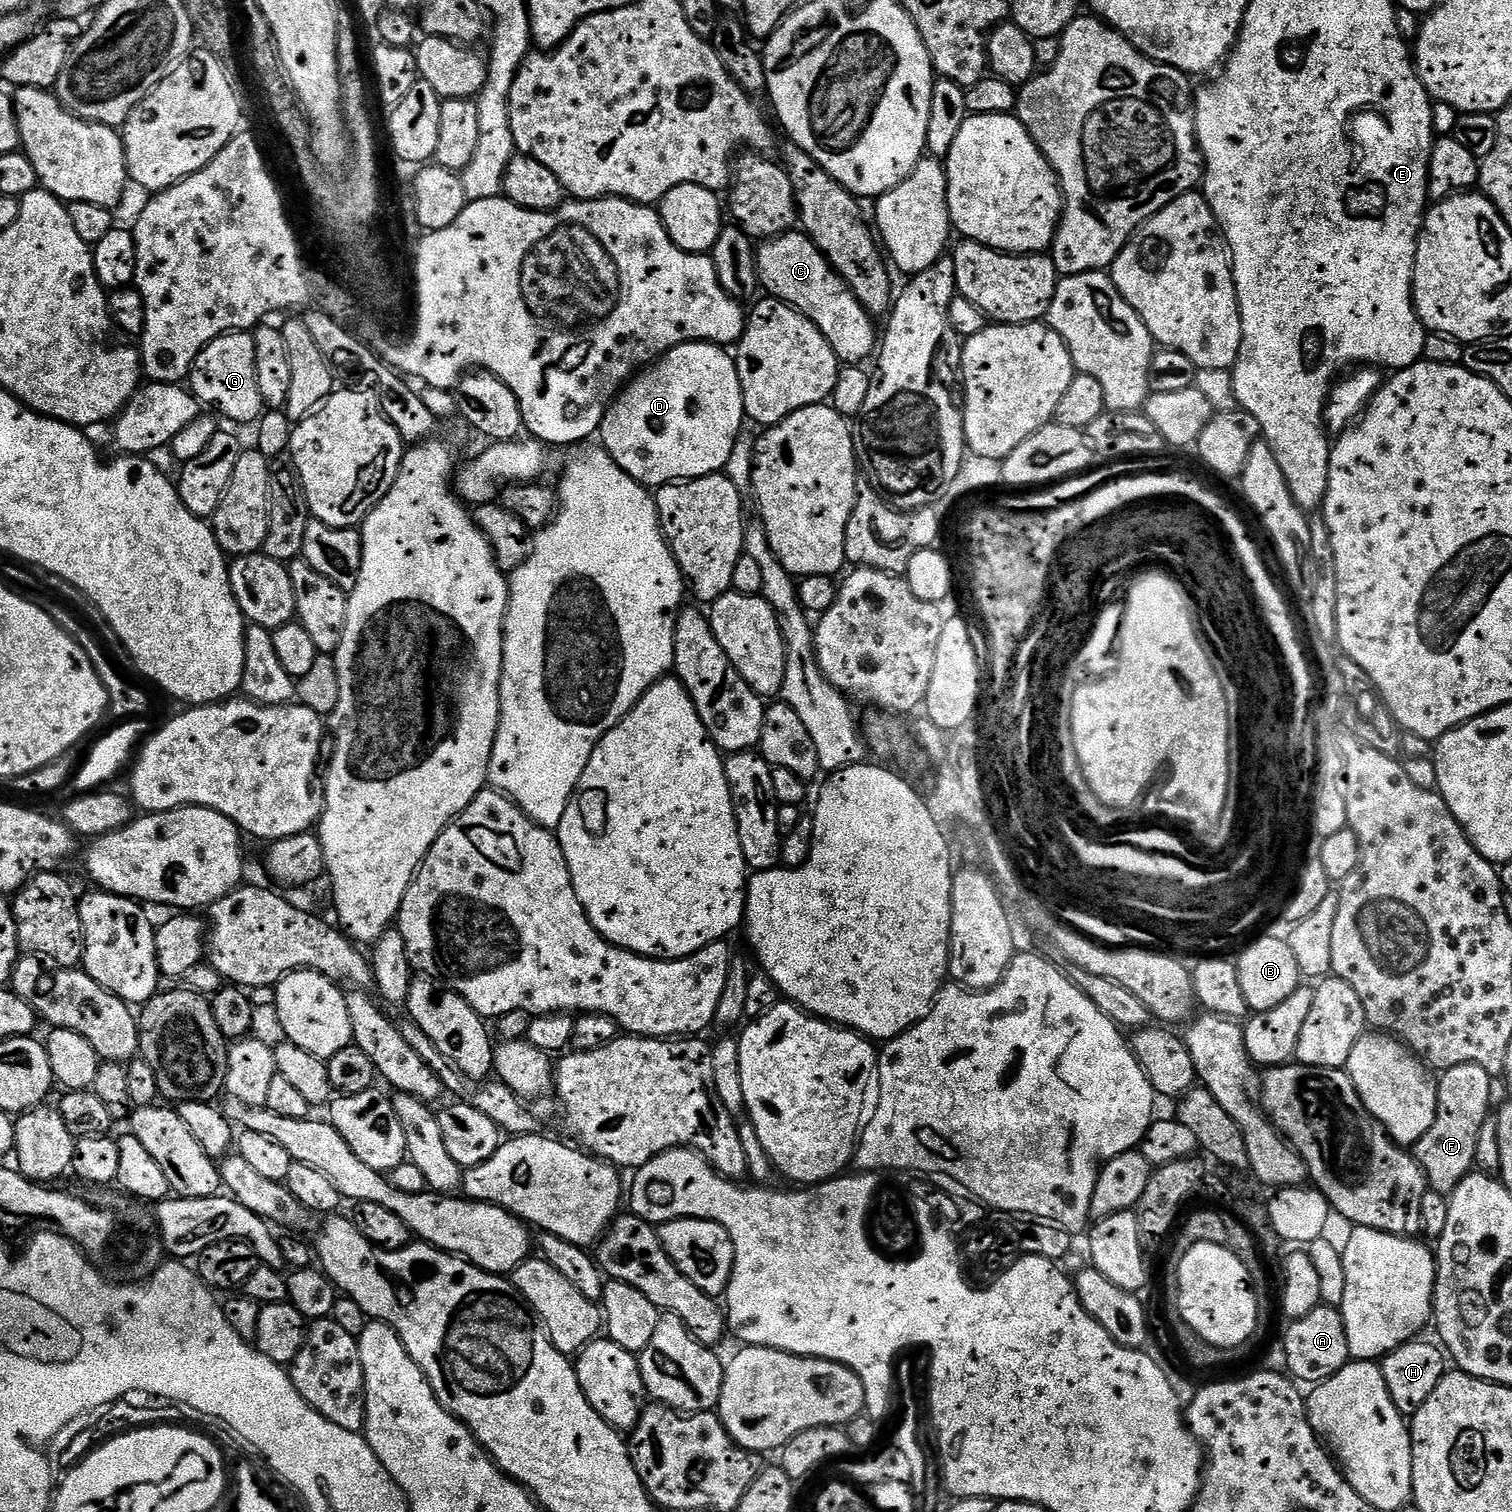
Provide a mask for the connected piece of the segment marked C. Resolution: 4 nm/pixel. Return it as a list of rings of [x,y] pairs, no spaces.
[[[793,230],[763,241],[756,254],[756,273],[760,275],[760,288],[771,299],[780,300],[797,308],[810,318],[814,326],[830,342],[836,359],[848,366],[860,366],[868,355],[878,348],[878,324],[874,317],[858,302],[848,284],[833,270],[812,238],[800,230]]]

